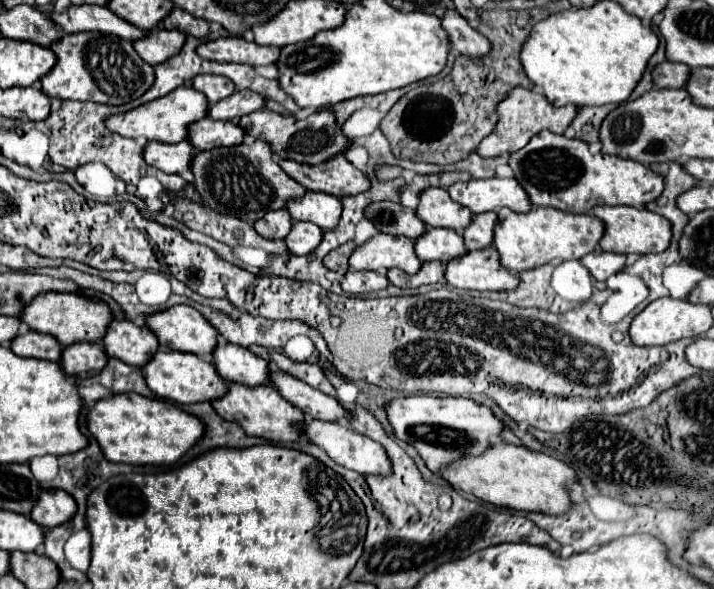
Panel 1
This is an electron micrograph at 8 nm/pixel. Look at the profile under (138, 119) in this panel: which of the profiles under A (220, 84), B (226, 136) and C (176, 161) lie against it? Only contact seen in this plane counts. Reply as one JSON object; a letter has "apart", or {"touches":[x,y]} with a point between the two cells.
{"A":{"touches":[201,92]},"B":{"touches":[193,123]},"C":{"touches":[167,143]}}

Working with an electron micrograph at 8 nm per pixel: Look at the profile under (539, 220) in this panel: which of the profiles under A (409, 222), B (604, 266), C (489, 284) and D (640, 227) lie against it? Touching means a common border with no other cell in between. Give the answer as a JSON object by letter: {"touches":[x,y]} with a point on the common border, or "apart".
{"A":"apart","B":{"touches":[588,253]},"C":{"touches":[500,260]},"D":{"touches":[604,226]}}

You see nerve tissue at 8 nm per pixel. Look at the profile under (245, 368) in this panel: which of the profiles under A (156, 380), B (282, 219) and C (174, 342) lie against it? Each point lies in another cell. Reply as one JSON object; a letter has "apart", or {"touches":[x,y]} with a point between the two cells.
{"A":{"touches":[217,371]},"B":"apart","C":{"touches":[212,350]}}

